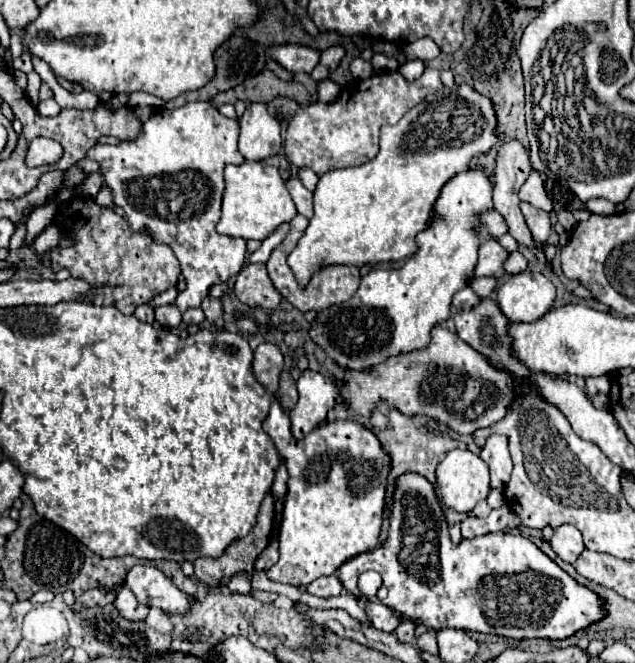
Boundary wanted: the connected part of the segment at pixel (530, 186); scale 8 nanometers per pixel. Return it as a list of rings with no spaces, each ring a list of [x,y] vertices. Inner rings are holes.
[[[533,171],[529,175],[529,179],[525,181],[525,185],[519,189],[519,199],[521,201],[527,201],[529,205],[533,205],[535,209],[543,209],[543,211],[551,211],[553,205],[545,193],[545,187],[543,187],[543,179],[539,177],[537,171]]]

